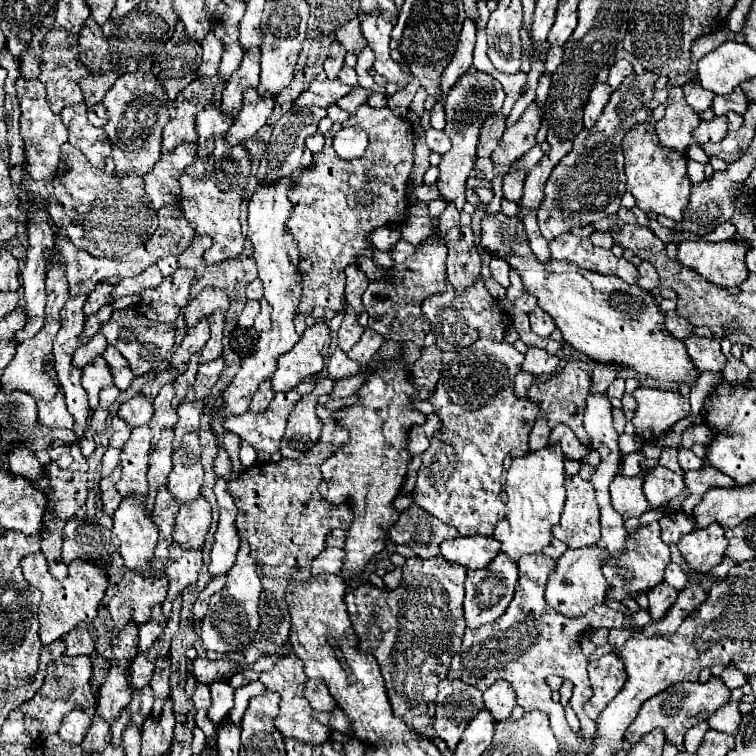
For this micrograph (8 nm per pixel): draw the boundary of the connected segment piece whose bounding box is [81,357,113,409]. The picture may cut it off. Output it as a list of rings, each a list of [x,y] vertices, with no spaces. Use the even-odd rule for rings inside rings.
[[[97,357],[93,363],[83,367],[83,377],[81,377],[81,385],[89,395],[89,407],[95,409],[97,399],[99,399],[99,391],[107,385],[113,385],[113,377],[111,371],[105,363],[103,357]]]

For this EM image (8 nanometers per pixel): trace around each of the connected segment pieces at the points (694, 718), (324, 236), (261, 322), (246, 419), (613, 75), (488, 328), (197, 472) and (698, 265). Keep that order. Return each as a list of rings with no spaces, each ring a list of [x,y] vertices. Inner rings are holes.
[[[711,677],[707,683],[697,682],[684,682],[681,685],[677,685],[677,691],[665,690],[661,693],[651,697],[649,701],[643,703],[639,715],[635,717],[635,721],[629,725],[627,733],[625,733],[625,739],[633,745],[637,743],[645,733],[649,733],[651,729],[663,729],[665,735],[667,735],[667,741],[669,743],[675,743],[681,751],[683,751],[683,737],[685,733],[699,721],[705,721],[709,719],[719,707],[727,705],[729,703],[729,697],[731,697],[731,689],[723,683],[721,677]]]
[[[363,105],[349,115],[349,127],[361,127],[369,135],[369,145],[359,159],[339,159],[332,140],[339,130],[336,125],[325,135],[325,147],[313,155],[313,165],[301,173],[297,187],[289,191],[293,205],[303,205],[301,213],[293,213],[289,231],[297,231],[299,271],[302,273],[302,295],[299,313],[311,315],[315,307],[339,311],[345,289],[345,267],[367,255],[367,233],[381,225],[401,223],[407,217],[405,183],[409,179],[415,147],[413,129],[407,119],[395,117],[389,107],[373,109]]]
[[[263,297],[261,301],[261,311],[259,311],[259,315],[255,317],[255,329],[257,331],[269,331],[271,329],[271,305],[267,303],[267,299]]]
[[[307,377],[303,379],[295,389],[287,391],[287,393],[275,393],[271,405],[267,407],[267,413],[243,413],[243,415],[235,415],[235,417],[227,417],[225,421],[225,429],[237,433],[241,439],[245,439],[259,455],[281,455],[281,439],[283,439],[283,431],[287,425],[287,417],[291,413],[291,409],[295,407],[295,403],[299,401],[299,397],[311,393],[311,389],[315,387],[315,379],[317,377]]]
[[[619,59],[619,61],[615,61],[615,65],[611,67],[611,71],[609,71],[609,87],[611,89],[617,89],[619,85],[621,85],[621,81],[627,77],[627,75],[631,75],[633,73],[633,65],[627,61],[627,59]]]
[[[479,277],[475,285],[463,289],[463,293],[455,293],[455,289],[451,289],[451,283],[447,283],[447,291],[425,299],[421,309],[431,321],[431,333],[435,335],[437,347],[441,351],[455,351],[461,347],[469,347],[473,341],[481,337],[503,341],[509,323],[507,313],[503,311],[499,301],[487,291],[483,277]]]
[[[191,433],[183,437],[183,443],[173,451],[173,471],[169,475],[167,489],[179,503],[195,501],[201,495],[203,467],[201,467],[201,445],[199,435]]]
[[[735,239],[721,243],[681,241],[677,259],[719,287],[737,287],[749,277],[745,267],[747,251],[747,243]]]

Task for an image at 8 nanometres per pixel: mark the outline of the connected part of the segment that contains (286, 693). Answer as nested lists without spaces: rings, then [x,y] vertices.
[[[293,653],[287,657],[277,659],[277,663],[273,665],[271,671],[263,671],[259,675],[259,681],[265,685],[267,691],[277,691],[281,695],[279,701],[279,715],[275,719],[275,727],[285,735],[285,737],[295,737],[299,741],[311,741],[311,745],[323,745],[325,741],[329,741],[331,737],[331,729],[321,725],[315,717],[313,717],[313,709],[309,705],[309,701],[303,697],[303,687],[305,687],[305,673],[303,673],[303,661],[299,661],[299,657],[295,657]]]

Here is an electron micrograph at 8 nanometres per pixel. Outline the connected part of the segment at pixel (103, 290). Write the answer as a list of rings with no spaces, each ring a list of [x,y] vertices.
[[[100,282],[99,285],[89,293],[89,297],[87,297],[85,305],[83,305],[83,313],[89,317],[89,315],[97,313],[103,305],[111,303],[111,301],[113,301],[111,295],[113,288],[114,287],[109,285],[108,282]]]

